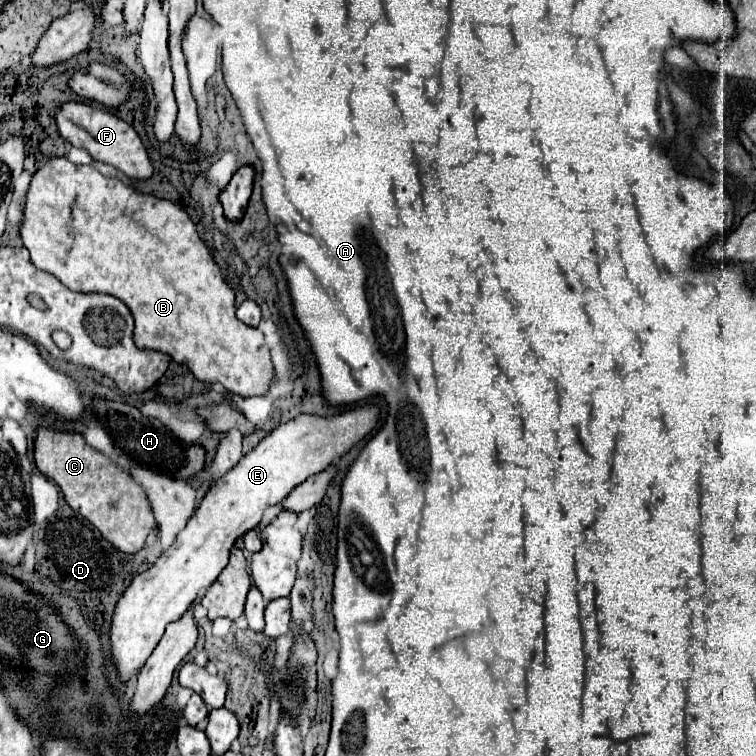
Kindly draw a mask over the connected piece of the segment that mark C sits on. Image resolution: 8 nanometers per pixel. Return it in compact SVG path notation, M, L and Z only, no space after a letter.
M39 429L35 439L35 465L61 487L69 507L89 519L123 553L137 553L153 533L155 519L145 491L125 471L87 445L83 435Z

